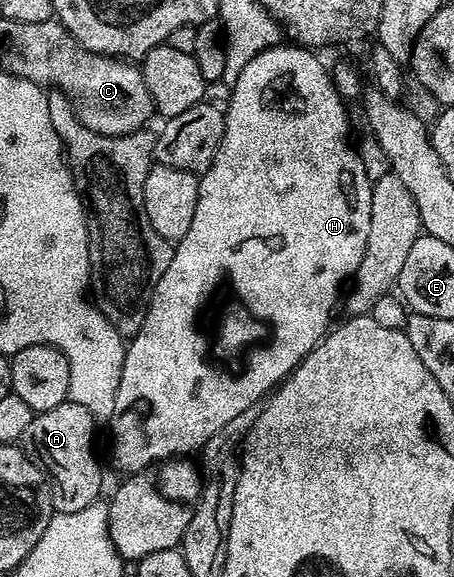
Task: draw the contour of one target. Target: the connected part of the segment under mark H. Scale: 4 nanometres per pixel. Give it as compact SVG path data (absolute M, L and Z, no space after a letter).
M282 42L276 48L255 54L255 58L243 66L239 78L231 86L230 92L233 93L229 96L229 108L224 109L223 142L219 142L215 162L211 162L208 170L199 177L199 202L195 202L195 218L191 218L191 227L185 237L176 241L171 266L163 270L163 278L159 278L155 286L143 326L139 326L125 349L123 374L119 378L119 390L115 390L115 410L107 418L109 440L113 443L113 460L122 468L122 473L141 472L166 460L200 453L211 434L227 426L231 418L243 414L243 410L260 405L330 331L329 319L333 311L339 308L343 289L356 272L363 258L363 250L367 250L373 186L367 178L367 170L363 170L363 162L357 157L354 141L349 141L349 112L345 109L347 100L333 84L330 69L325 69L317 56L320 55L316 51L304 46L290 46Z

